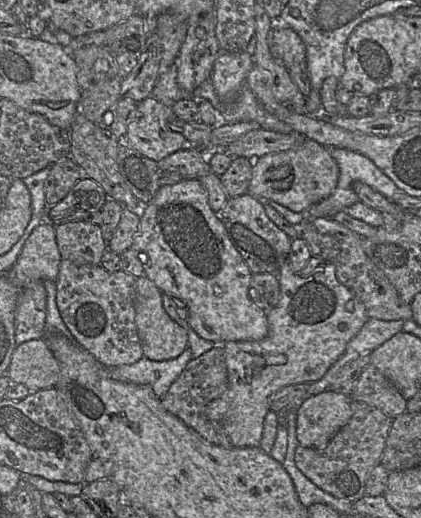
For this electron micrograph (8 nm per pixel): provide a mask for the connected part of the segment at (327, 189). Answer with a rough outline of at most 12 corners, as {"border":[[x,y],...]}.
{"border":[[308,139],[254,160],[248,194],[307,214],[339,167]]}

